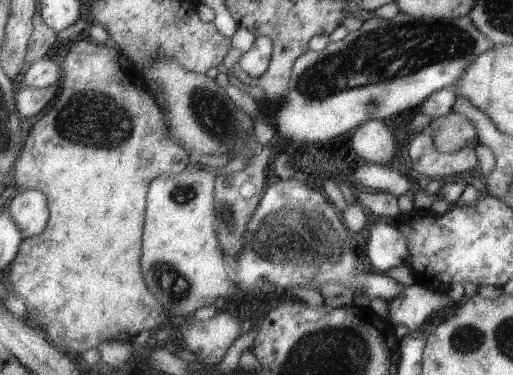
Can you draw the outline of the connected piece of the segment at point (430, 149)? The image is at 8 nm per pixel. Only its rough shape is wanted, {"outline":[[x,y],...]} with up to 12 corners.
{"outline":[[423,132],[409,140],[419,174],[448,181],[478,166],[472,147],[440,153]]}

